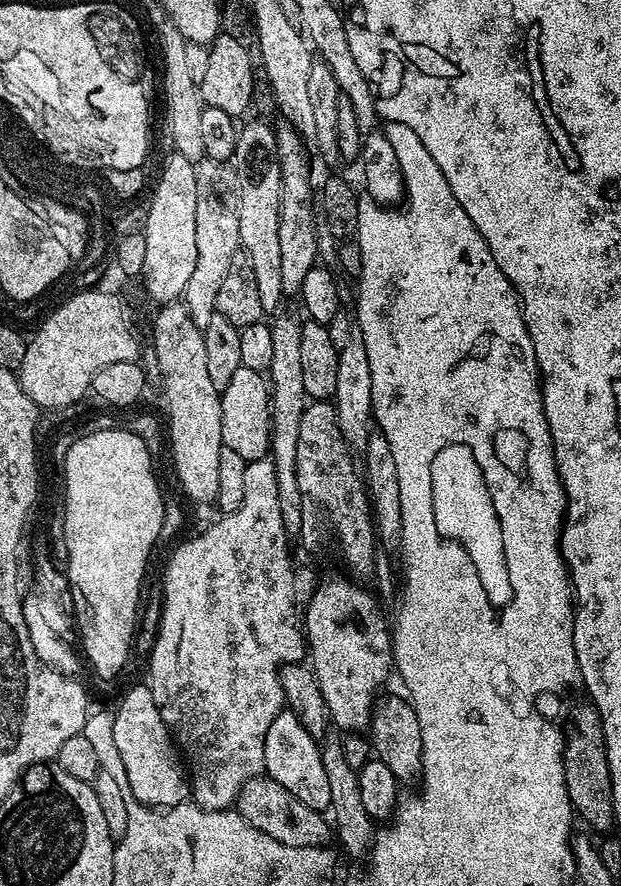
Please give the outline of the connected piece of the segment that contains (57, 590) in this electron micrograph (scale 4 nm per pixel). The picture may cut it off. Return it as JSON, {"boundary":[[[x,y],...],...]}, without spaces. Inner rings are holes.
{"boundary":[[[49,557],[36,562],[36,582],[23,593],[23,617],[26,620],[27,633],[30,634],[34,652],[43,664],[55,668],[64,676],[73,678],[81,674],[83,661],[79,651],[74,648],[76,640],[75,604],[71,584],[67,575]],[[74,640],[74,642],[73,642]],[[80,660],[81,662],[80,662]]]}

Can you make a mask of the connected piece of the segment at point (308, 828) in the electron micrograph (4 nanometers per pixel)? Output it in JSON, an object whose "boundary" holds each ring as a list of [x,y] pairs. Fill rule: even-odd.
{"boundary":[[[267,774],[255,776],[253,780],[247,780],[242,786],[234,805],[242,819],[250,826],[254,826],[260,832],[270,834],[278,842],[286,846],[298,846],[299,848],[319,848],[327,845],[328,834],[330,838],[330,824],[321,813],[315,812],[306,802],[298,802],[286,786],[278,786]]]}

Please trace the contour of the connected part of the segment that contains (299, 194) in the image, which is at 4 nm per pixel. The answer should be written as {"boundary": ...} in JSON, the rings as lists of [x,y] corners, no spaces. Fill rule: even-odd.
{"boundary":[[[281,122],[275,125],[276,130],[276,153],[280,159],[280,214],[278,220],[278,247],[282,253],[282,290],[285,294],[299,293],[306,274],[310,274],[312,268],[318,264],[318,238],[319,231],[316,226],[318,212],[312,209],[312,176],[308,173],[308,152],[304,149],[305,137],[301,136],[289,123]]]}

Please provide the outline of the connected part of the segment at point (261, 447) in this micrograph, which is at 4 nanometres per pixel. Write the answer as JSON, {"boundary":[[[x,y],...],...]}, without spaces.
{"boundary":[[[240,368],[220,393],[222,442],[244,460],[263,460],[272,446],[272,393],[265,373]]]}

